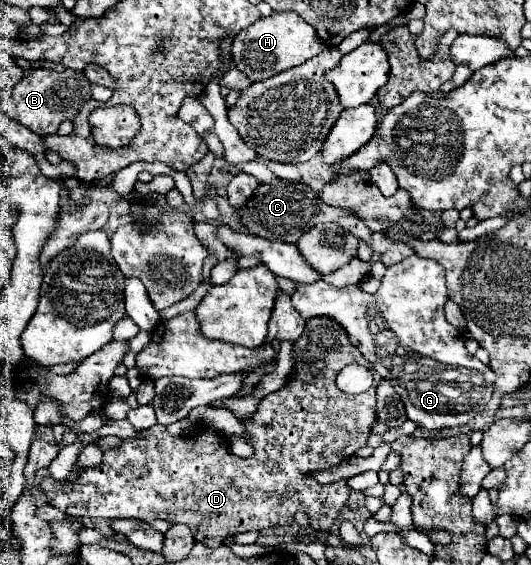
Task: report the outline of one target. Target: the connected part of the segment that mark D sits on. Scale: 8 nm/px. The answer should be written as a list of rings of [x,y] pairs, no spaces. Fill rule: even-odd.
[[[309,319],[303,335],[293,347],[295,363],[299,367],[315,367],[319,379],[295,379],[279,391],[267,395],[253,419],[243,423],[247,427],[247,441],[255,447],[255,455],[241,459],[229,451],[227,435],[215,427],[199,427],[199,437],[191,435],[169,435],[165,427],[151,427],[145,437],[125,439],[119,449],[109,449],[103,453],[103,463],[97,469],[83,471],[77,483],[53,481],[51,477],[41,481],[41,491],[49,497],[49,503],[59,511],[67,511],[71,517],[105,517],[105,519],[139,519],[155,521],[163,519],[167,523],[183,523],[191,529],[195,541],[207,547],[219,547],[227,535],[261,531],[267,527],[289,525],[297,511],[307,513],[309,523],[315,531],[329,531],[337,515],[347,503],[351,489],[347,481],[337,481],[331,487],[321,487],[315,479],[305,477],[307,473],[329,469],[339,465],[343,459],[353,457],[359,447],[367,445],[371,427],[375,423],[375,385],[361,395],[347,395],[337,389],[337,373],[349,365],[359,363],[367,367],[367,361],[355,347],[351,347],[347,335],[331,319]]]

